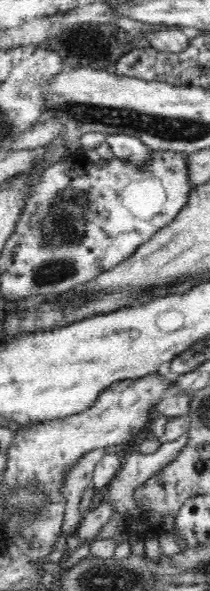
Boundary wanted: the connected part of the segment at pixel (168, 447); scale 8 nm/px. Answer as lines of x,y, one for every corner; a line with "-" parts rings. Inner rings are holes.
186,432
179,439
164,441
154,453
135,452
125,458
125,463
102,493
104,500
101,502
113,504
115,511
124,515
126,519
137,518
141,513
139,506
135,504
133,491
171,463
180,454
188,439

